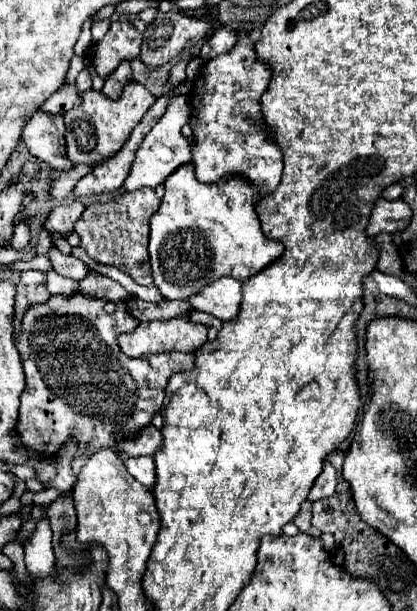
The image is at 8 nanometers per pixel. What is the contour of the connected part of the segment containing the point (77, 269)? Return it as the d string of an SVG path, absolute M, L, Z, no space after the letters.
M55 246L49 248L47 252L47 258L51 260L51 266L57 274L65 276L65 278L73 278L73 280L83 280L85 274L87 274L87 264L77 260L75 256L71 254L63 254L59 252Z

